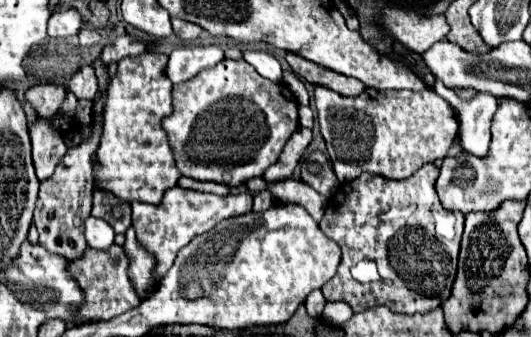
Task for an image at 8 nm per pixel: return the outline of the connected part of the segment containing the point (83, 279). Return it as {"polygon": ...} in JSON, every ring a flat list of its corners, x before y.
{"polygon":[[112,244,112,248,104,252,92,252,92,248,88,248,88,252,80,260,72,260,68,264,68,270,72,272,72,276,76,276,80,288,86,294,84,308,80,308,80,314,86,320,112,320,140,304,140,298,136,296,134,286,126,274,128,256,122,246]]}

